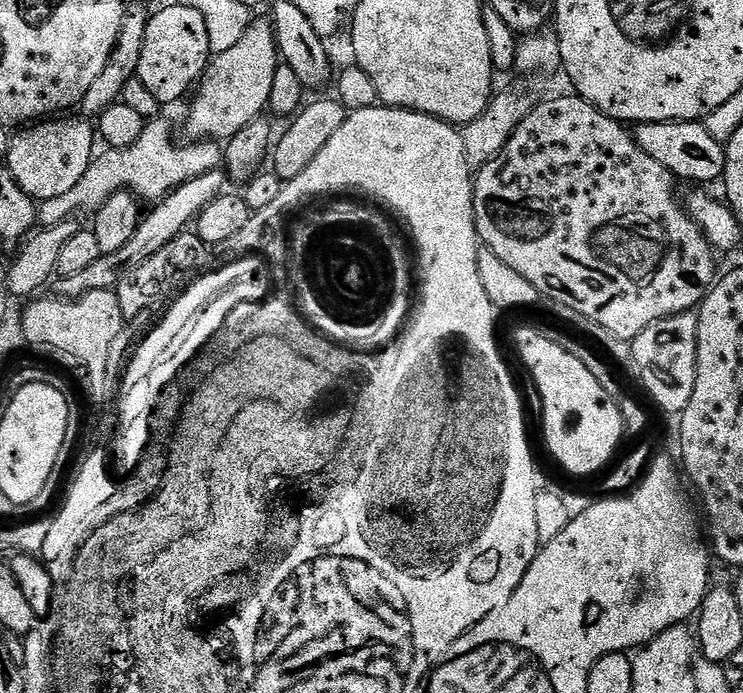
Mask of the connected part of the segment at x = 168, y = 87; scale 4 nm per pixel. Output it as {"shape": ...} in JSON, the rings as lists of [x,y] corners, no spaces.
{"shape":[[[173,2],[161,12],[153,11],[149,15],[146,39],[142,41],[142,62],[138,62],[136,75],[142,86],[146,86],[146,90],[158,98],[161,106],[168,106],[182,99],[188,91],[193,91],[194,85],[208,69],[212,57],[209,33],[202,14],[190,6]]]}

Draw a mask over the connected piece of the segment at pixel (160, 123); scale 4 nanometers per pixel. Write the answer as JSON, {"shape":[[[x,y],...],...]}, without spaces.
{"shape":[[[160,116],[157,118],[149,119],[143,128],[141,137],[138,138],[137,142],[134,142],[133,146],[118,149],[105,149],[104,153],[97,155],[93,159],[92,164],[86,170],[86,174],[82,174],[82,178],[78,178],[78,186],[74,186],[74,190],[66,190],[66,194],[58,194],[58,198],[50,198],[49,200],[39,201],[38,204],[38,224],[41,229],[52,228],[58,222],[69,219],[73,214],[80,214],[76,212],[88,212],[91,213],[97,208],[101,208],[105,202],[109,200],[116,192],[127,191],[132,192],[139,199],[146,202],[159,202],[164,199],[170,192],[173,191],[178,185],[185,184],[188,181],[192,181],[196,177],[200,177],[204,173],[215,171],[223,163],[223,149],[217,141],[197,141],[189,143],[190,146],[178,146],[172,142],[172,128],[169,122],[165,119],[166,117]]]}

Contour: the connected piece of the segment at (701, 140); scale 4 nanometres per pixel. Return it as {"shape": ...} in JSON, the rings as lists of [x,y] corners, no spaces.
{"shape":[[[669,122],[667,124],[635,125],[634,135],[638,146],[655,158],[661,166],[666,166],[677,181],[693,180],[696,186],[708,186],[711,180],[719,181],[724,175],[725,145],[720,144],[704,129],[700,122]]]}

